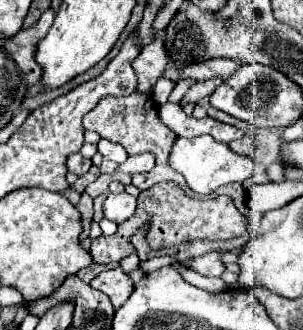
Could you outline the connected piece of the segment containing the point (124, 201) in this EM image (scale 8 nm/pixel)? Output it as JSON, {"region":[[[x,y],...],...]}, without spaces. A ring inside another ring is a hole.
{"region":[[[126,192],[118,194],[109,193],[103,203],[104,217],[120,224],[134,214],[136,206],[137,198]]]}

